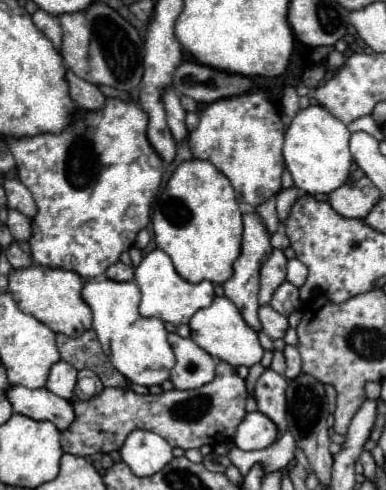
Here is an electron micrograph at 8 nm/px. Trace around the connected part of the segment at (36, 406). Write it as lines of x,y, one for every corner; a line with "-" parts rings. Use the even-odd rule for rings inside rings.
9,386
9,392
5,392
5,396
11,402
13,412
29,416
33,420
49,420
59,430
67,430
75,418
71,402
55,396
47,388
29,390
25,386

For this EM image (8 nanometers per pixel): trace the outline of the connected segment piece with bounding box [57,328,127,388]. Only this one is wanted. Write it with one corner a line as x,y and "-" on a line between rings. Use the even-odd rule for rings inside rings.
89,328
77,338
69,338
65,334
57,334
57,348
61,354
61,360
73,364
73,368
83,370
95,370
103,386
121,386
127,388
125,376
113,368
109,358
101,352
101,344
95,336
95,332

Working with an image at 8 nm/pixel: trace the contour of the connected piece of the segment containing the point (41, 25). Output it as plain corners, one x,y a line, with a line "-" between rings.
37,10
33,14
33,22
53,42
55,50
59,50
61,48
61,24
59,24
59,18
51,16
51,14
43,12
43,10

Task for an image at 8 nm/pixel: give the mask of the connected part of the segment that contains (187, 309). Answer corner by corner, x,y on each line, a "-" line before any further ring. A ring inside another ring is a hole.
155,248
151,250
143,260
141,264
135,268
135,282
141,290
141,304
139,304
139,314
141,316
155,316
163,322
171,322
175,326
179,324
187,324
191,320
191,316
201,310
201,308
207,308
211,302
213,302
213,284
203,280
199,284
191,284
187,280
183,280
177,270
173,268
173,262
171,258

